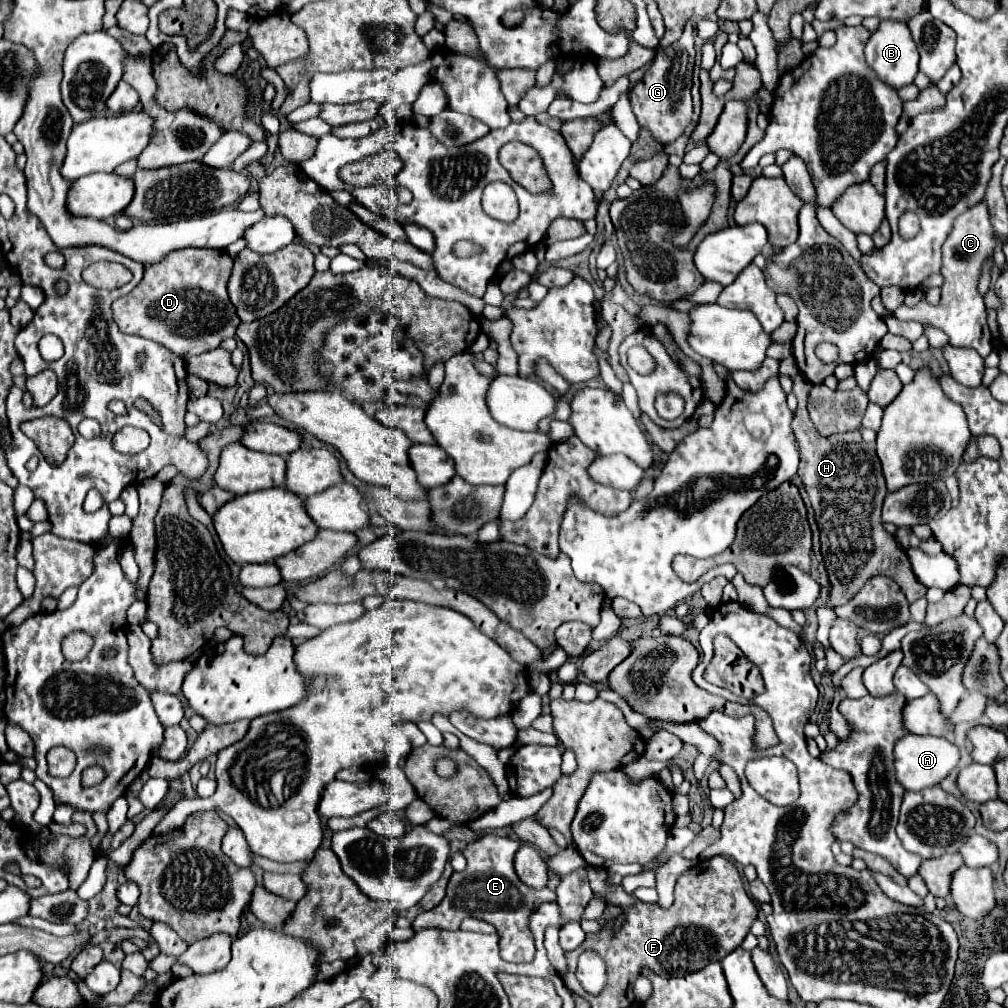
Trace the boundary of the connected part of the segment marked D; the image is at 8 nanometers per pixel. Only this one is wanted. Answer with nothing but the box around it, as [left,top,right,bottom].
[114,250,240,358]

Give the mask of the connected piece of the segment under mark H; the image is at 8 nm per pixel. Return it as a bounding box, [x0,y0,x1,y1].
[792,374,926,606]

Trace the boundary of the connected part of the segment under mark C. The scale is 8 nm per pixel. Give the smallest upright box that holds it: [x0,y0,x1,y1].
[894,202,1004,358]

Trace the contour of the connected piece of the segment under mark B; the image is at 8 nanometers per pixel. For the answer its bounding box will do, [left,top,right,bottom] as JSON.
[864,20,918,88]

